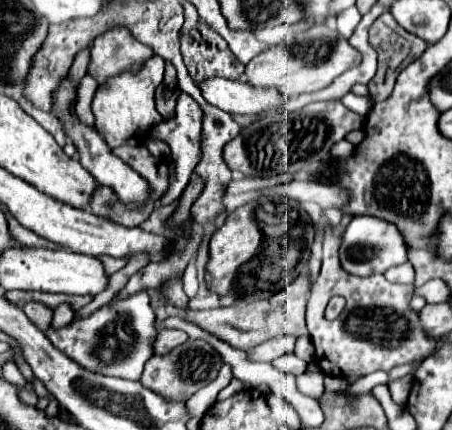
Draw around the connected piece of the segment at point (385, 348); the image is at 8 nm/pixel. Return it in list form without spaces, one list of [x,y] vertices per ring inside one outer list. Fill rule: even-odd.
[[[328,228],[322,248],[322,270],[312,286],[306,306],[306,326],[316,348],[316,364],[330,376],[356,378],[376,370],[392,370],[394,366],[408,364],[414,358],[428,356],[434,350],[434,342],[426,340],[418,324],[418,314],[408,308],[414,286],[392,284],[382,274],[358,278],[344,272],[338,260],[338,246],[340,238],[334,238]],[[330,296],[346,298],[346,308],[336,320],[324,318],[324,306]]]

